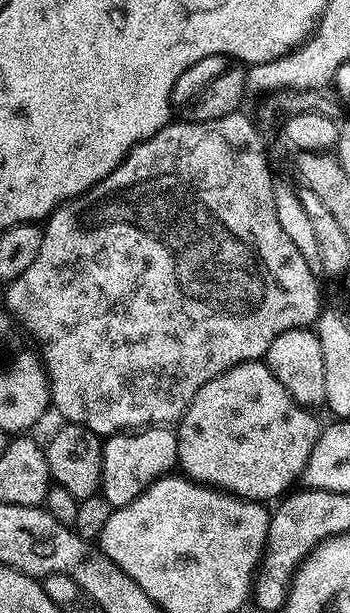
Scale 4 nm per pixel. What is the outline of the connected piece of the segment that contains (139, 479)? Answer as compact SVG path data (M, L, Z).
M168 425L147 426L136 432L122 432L120 434L108 435L107 444L101 447L101 459L103 468L101 469L101 489L99 493L108 500L113 507L126 506L131 504L142 494L152 482L174 473L178 465L177 460L177 435Z

